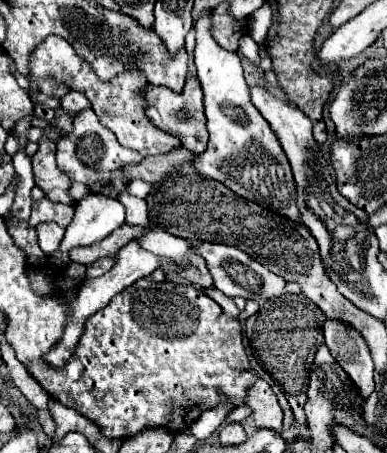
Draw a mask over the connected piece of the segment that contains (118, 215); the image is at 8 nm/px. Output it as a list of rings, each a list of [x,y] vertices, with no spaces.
[[[94,193],[78,201],[74,209],[76,213],[70,225],[66,227],[66,235],[60,245],[60,251],[52,253],[50,257],[56,267],[68,263],[68,251],[72,247],[92,245],[108,237],[114,229],[118,229],[124,223],[124,215],[126,215],[126,207],[120,201]]]

